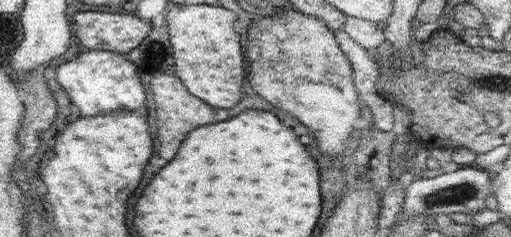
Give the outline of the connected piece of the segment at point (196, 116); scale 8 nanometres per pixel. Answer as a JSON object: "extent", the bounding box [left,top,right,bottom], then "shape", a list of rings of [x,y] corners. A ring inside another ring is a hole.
{"extent":[127,74,215,208],"shape":[[[161,74],[161,76],[157,76],[157,78],[151,80],[150,88],[153,90],[153,98],[157,107],[159,150],[157,150],[157,154],[151,158],[151,162],[149,162],[149,166],[147,166],[143,178],[141,178],[141,184],[139,184],[139,188],[135,190],[133,198],[129,200],[127,208],[135,206],[135,202],[137,202],[135,198],[139,198],[139,194],[143,194],[143,190],[147,188],[147,184],[151,182],[151,178],[155,178],[155,174],[175,158],[175,154],[177,154],[177,150],[179,150],[179,144],[185,140],[185,136],[187,136],[193,128],[203,126],[203,124],[209,124],[209,122],[215,120],[213,108],[211,108],[207,102],[203,102],[203,100],[195,98],[193,94],[189,94],[187,88],[183,86],[183,82],[181,82],[177,76]]]}

